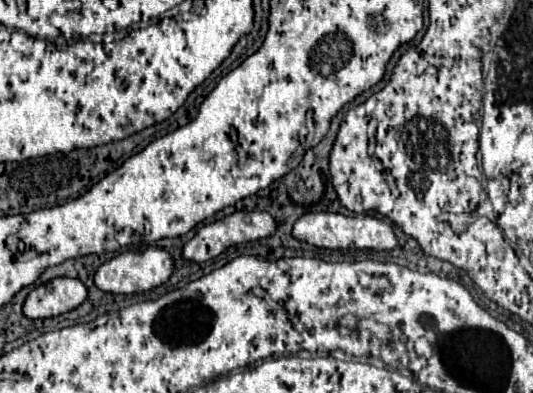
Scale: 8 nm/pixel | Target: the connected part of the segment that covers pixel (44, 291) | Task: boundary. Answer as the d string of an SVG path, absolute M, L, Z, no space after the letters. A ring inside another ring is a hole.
M56 277L34 287L24 299L22 313L28 319L46 319L76 309L86 301L86 287L80 279Z

